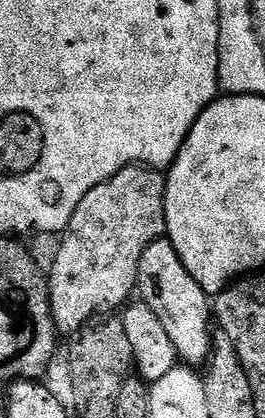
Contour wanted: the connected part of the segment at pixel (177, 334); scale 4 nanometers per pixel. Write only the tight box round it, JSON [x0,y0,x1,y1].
[137,240,213,366]

